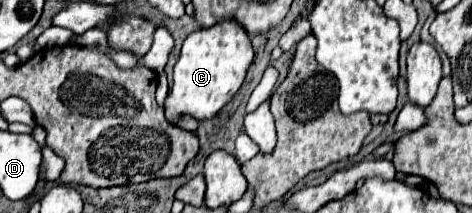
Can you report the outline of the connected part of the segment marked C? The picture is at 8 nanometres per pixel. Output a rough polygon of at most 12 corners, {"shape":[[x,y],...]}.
{"shape":[[234,20],[192,32],[166,120],[212,120],[240,90],[254,50]]}

